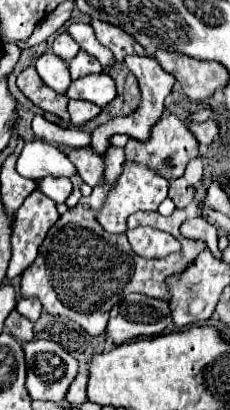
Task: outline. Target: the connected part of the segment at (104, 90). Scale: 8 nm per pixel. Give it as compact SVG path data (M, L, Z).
M97 74L97 76L83 76L79 80L73 80L67 98L77 98L77 100L87 100L97 106L107 106L113 98L117 96L115 92L115 82L107 74Z

